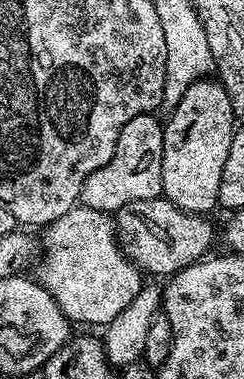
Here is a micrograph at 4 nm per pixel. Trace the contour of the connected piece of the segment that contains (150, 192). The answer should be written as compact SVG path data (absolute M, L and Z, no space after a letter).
M156 114L131 117L119 133L115 153L103 169L95 169L81 190L80 202L91 209L115 213L131 201L147 201L161 195L163 185L163 133L165 128Z

